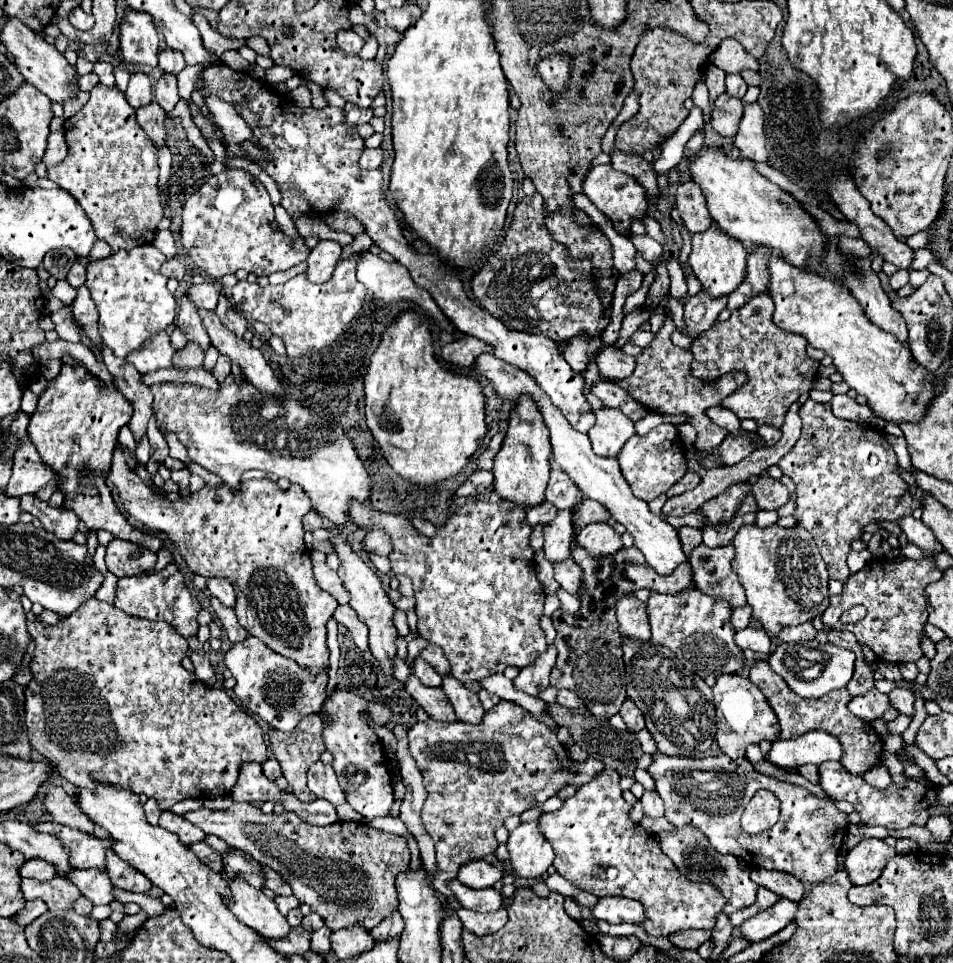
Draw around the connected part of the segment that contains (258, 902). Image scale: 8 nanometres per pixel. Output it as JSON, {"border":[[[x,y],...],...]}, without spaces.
{"border":[[[242,876],[226,878],[226,882],[230,890],[230,900],[226,904],[242,924],[274,940],[284,938],[290,932],[290,924],[278,912],[272,898],[250,886]]]}

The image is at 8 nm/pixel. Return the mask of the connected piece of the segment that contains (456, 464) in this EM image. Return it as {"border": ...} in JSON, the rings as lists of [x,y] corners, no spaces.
{"border":[[[404,312],[382,334],[382,342],[370,358],[368,372],[364,376],[366,392],[366,424],[380,446],[382,456],[408,484],[430,488],[438,482],[454,478],[470,460],[470,456],[482,446],[486,436],[484,394],[480,384],[468,376],[456,376],[434,356],[430,324],[424,314]]]}

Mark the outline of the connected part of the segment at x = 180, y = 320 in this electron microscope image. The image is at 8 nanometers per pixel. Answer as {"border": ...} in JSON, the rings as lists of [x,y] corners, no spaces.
{"border":[[[186,294],[182,296],[182,302],[180,302],[180,308],[178,308],[176,326],[182,330],[186,340],[196,342],[202,348],[202,352],[206,352],[210,348],[210,338],[206,334],[206,328],[200,322],[198,310],[194,308],[194,304],[190,300],[186,300]]]}

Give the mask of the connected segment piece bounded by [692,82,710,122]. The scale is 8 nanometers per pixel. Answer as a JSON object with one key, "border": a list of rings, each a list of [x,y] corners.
{"border":[[[702,82],[696,84],[694,94],[692,94],[692,100],[694,100],[694,104],[698,104],[702,108],[704,120],[710,122],[710,106],[708,106],[708,88],[706,88],[706,84],[702,84]]]}

